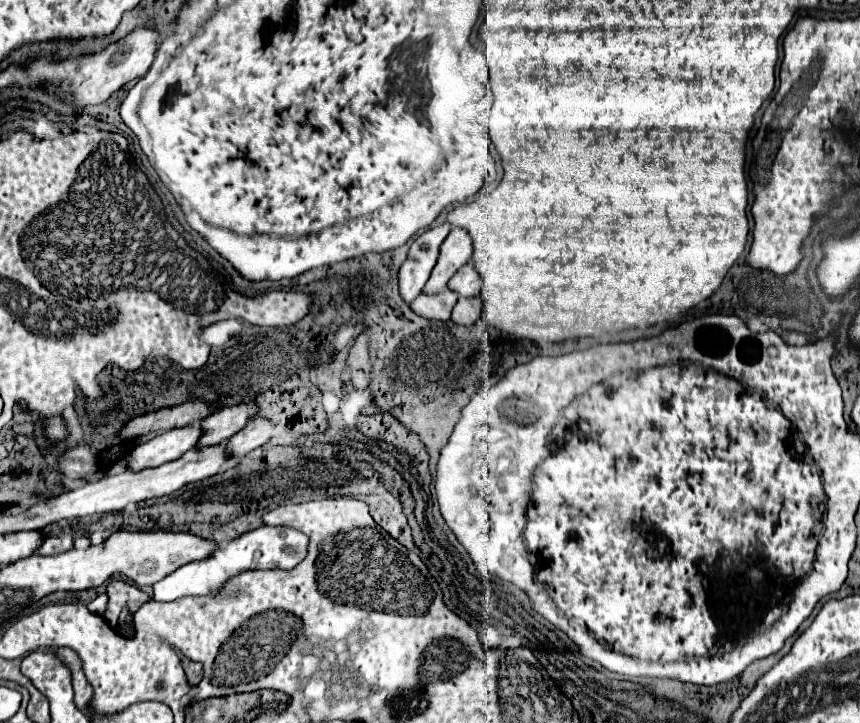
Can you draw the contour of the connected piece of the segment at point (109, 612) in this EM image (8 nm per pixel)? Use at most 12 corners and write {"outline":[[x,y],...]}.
{"outline":[[109,580],[103,615],[118,626],[121,608],[135,614],[149,594],[123,580]]}

